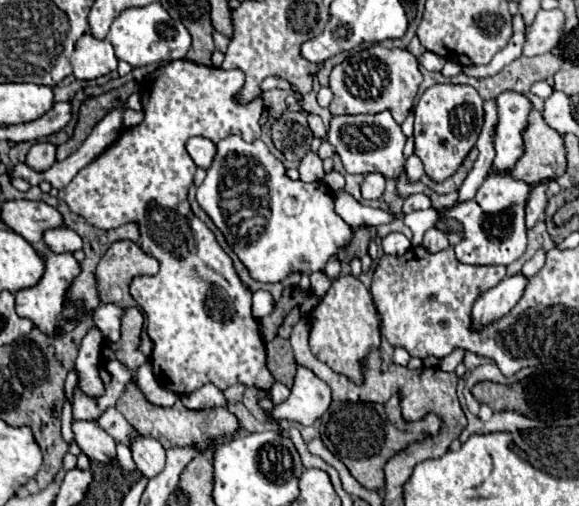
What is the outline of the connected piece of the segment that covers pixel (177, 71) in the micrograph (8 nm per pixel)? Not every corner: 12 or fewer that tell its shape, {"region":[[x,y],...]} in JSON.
{"region":[[172,61],[58,193],[160,261],[130,293],[154,375],[268,391],[252,293],[192,213],[186,141],[260,139],[244,73]]}

